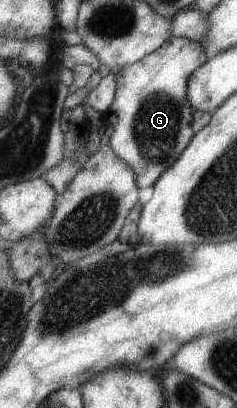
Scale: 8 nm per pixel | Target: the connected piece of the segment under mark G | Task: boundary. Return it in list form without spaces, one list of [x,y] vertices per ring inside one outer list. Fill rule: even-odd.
[[[172,36],[141,60],[122,67],[115,75],[114,97],[108,109],[101,113],[101,119],[104,126],[112,128],[108,139],[110,149],[134,172],[138,188],[152,186],[160,174],[180,157],[192,139],[194,132],[190,122],[193,109],[186,97],[187,79],[208,56],[206,49],[198,42]]]

